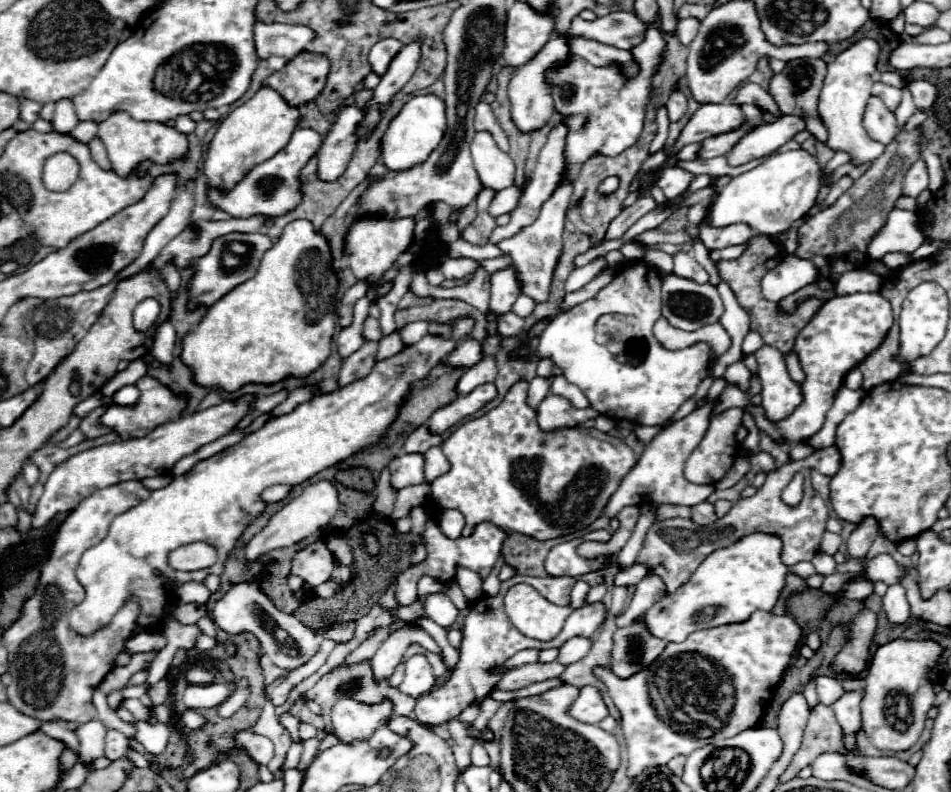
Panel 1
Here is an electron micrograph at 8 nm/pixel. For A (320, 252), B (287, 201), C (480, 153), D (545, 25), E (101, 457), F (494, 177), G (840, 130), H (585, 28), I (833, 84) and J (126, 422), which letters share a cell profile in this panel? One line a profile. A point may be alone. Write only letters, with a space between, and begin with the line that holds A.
A
B
C F
D
E
G I
H
J

